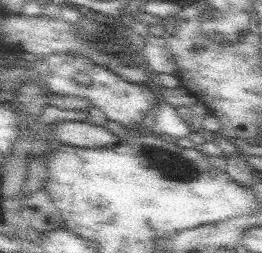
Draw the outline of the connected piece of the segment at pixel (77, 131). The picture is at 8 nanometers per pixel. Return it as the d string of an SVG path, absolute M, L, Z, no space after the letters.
M87 120L67 121L56 125L56 130L51 130L53 135L59 141L67 143L67 145L75 145L75 147L113 147L119 143L119 137L113 135L107 127L99 127L99 125L91 125Z

